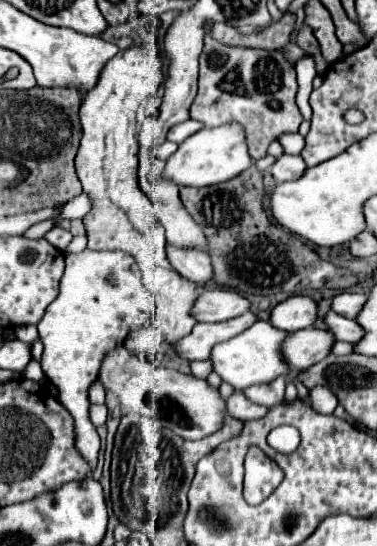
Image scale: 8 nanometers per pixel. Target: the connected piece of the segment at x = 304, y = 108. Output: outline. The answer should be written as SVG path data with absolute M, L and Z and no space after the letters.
M312 55L300 57L300 59L296 61L294 69L296 69L296 73L298 73L298 85L300 85L296 103L298 103L298 107L300 107L302 117L304 117L304 119L310 119L310 117L312 117L312 109L310 109L310 105L308 105L308 97L310 97L310 93L312 93L312 81L314 81L314 77L316 77L316 69L314 69L314 59L312 59Z

